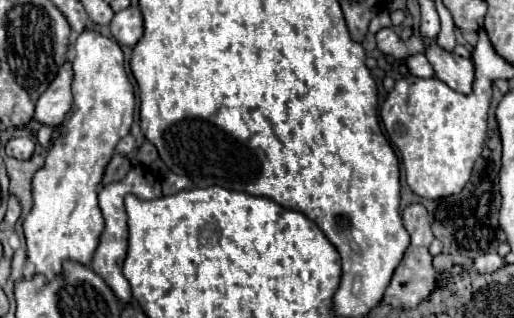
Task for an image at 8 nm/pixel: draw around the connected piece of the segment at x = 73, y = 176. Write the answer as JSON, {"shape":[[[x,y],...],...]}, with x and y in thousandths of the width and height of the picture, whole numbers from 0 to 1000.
{"shape":[[[158,104],[146,129],[146,186],[142,186],[142,343],[126,368],[126,387],[119,387],[115,437],[107,443],[103,469],[88,494],[88,525],[76,531],[64,557],[64,657],[56,682],[45,701],[49,745],[53,745],[53,808],[68,833],[68,858],[80,858],[91,871],[91,884],[123,865],[123,821],[146,821],[158,833],[173,833],[185,783],[193,770],[193,739],[204,714],[196,657],[189,645],[189,607],[196,582],[196,557],[204,538],[204,519],[224,481],[224,456],[232,437],[239,437],[251,418],[251,399],[259,387],[259,349],[263,349],[263,292],[259,267],[247,248],[243,204],[239,204],[239,160],[232,154],[232,135],[220,123],[200,116],[196,104]]]}

